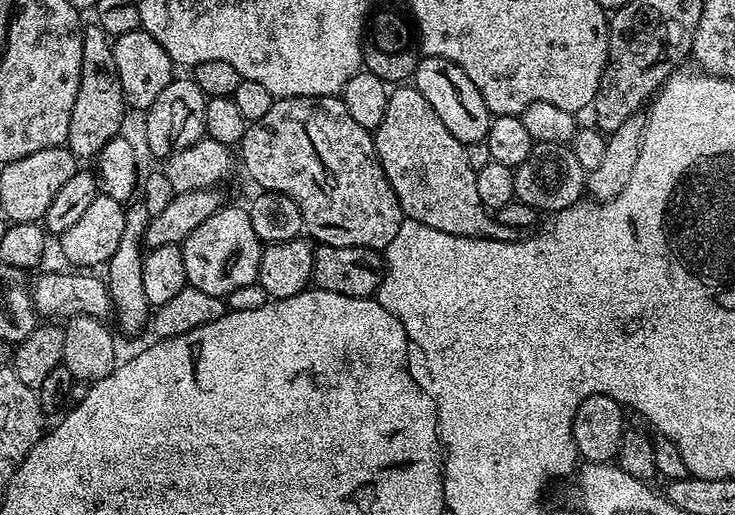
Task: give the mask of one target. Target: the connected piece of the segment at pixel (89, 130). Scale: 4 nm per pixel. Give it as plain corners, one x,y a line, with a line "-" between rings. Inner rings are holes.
94,22
83,25
82,34
82,74
78,82
78,98
74,98
74,114
70,114
70,126
68,127
68,139
66,147
74,153
77,161
91,161
100,155
102,146
113,140
115,136
121,135
124,124
124,112
126,105
122,86
118,78
118,66
114,66
114,54
112,53
112,40

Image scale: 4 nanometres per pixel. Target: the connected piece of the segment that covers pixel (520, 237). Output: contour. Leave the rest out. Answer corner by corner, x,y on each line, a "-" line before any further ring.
396,86
389,91
386,102
386,114
382,122
374,130
376,141
376,157
380,159
382,170
394,190
400,203
401,213
414,222
422,222
422,226
430,226
430,230
442,230
442,234
458,234
466,238
482,238
498,242
529,241
536,234
534,226
505,226
490,214
489,209
480,205
478,198
478,182
476,171
466,162
464,145
446,130
442,118
434,114
430,102
422,98
415,86

